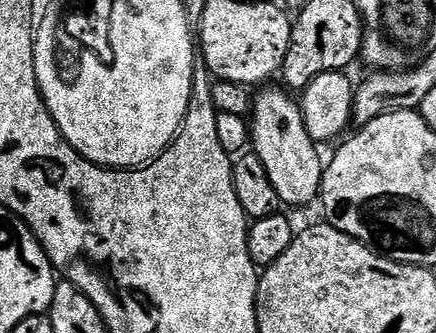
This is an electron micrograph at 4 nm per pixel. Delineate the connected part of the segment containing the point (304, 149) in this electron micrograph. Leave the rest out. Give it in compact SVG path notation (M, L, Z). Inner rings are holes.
M264 88L263 94L256 96L253 101L253 108L249 118L249 128L251 131L251 145L253 152L261 159L265 171L269 174L269 179L277 190L280 202L287 205L307 205L311 200L320 196L323 188L323 171L325 168L325 157L319 154L320 146L312 141L309 131L305 127L303 110L300 102L295 101L290 92L279 89Z

